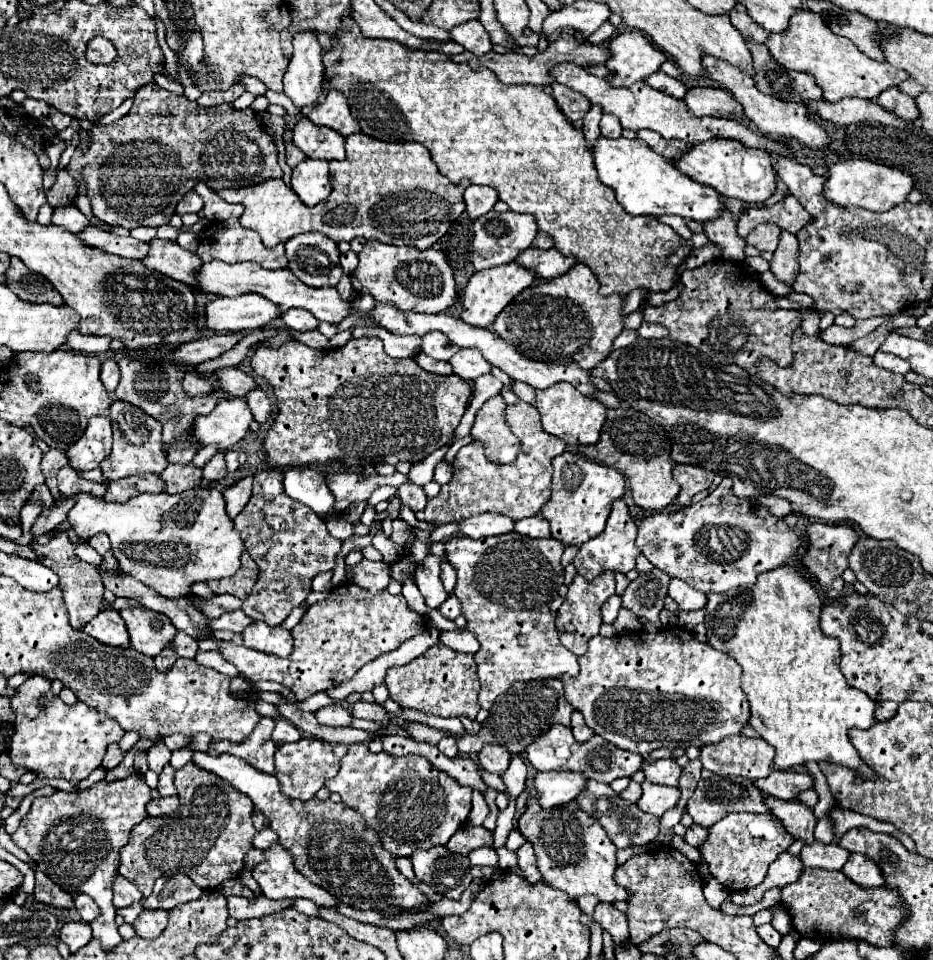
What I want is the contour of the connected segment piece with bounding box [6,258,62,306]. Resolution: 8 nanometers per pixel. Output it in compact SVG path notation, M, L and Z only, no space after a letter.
M10 258L6 286L24 302L50 302L62 306L62 298L54 292L54 286L44 276L30 272L18 258Z

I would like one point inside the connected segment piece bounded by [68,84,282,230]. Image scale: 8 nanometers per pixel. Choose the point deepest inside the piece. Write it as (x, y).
(136, 170)

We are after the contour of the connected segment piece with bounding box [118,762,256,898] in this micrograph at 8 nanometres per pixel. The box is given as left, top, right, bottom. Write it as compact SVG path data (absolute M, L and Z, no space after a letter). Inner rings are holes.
M192 762L176 770L176 774L186 776L182 786L202 786L202 792L186 794L186 798L182 798L182 806L174 814L144 818L132 828L130 842L120 850L118 872L136 884L144 898L152 894L152 884L166 874L172 876L182 872L202 890L218 888L224 880L236 878L244 868L244 856L252 848L250 840L256 834L252 826L254 806L246 794ZM198 794L202 794L202 798L194 800Z

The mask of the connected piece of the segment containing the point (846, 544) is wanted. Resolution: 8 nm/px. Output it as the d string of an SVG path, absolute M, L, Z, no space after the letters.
M814 522L808 526L808 540L806 540L808 546L806 546L806 552L802 554L802 564L814 578L818 578L820 588L824 590L826 598L830 598L830 600L842 596L842 590L844 590L842 572L848 568L848 554L852 550L852 546L856 544L856 540L858 540L856 530L846 524Z

